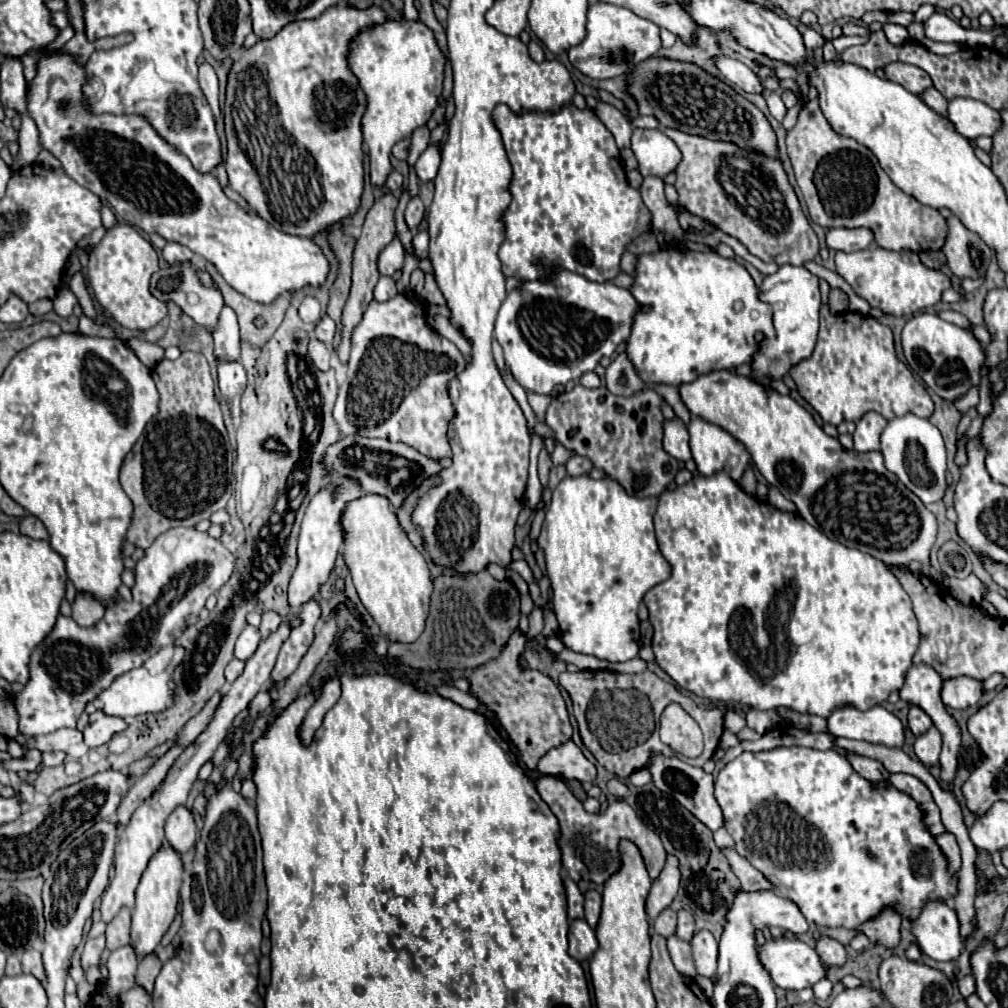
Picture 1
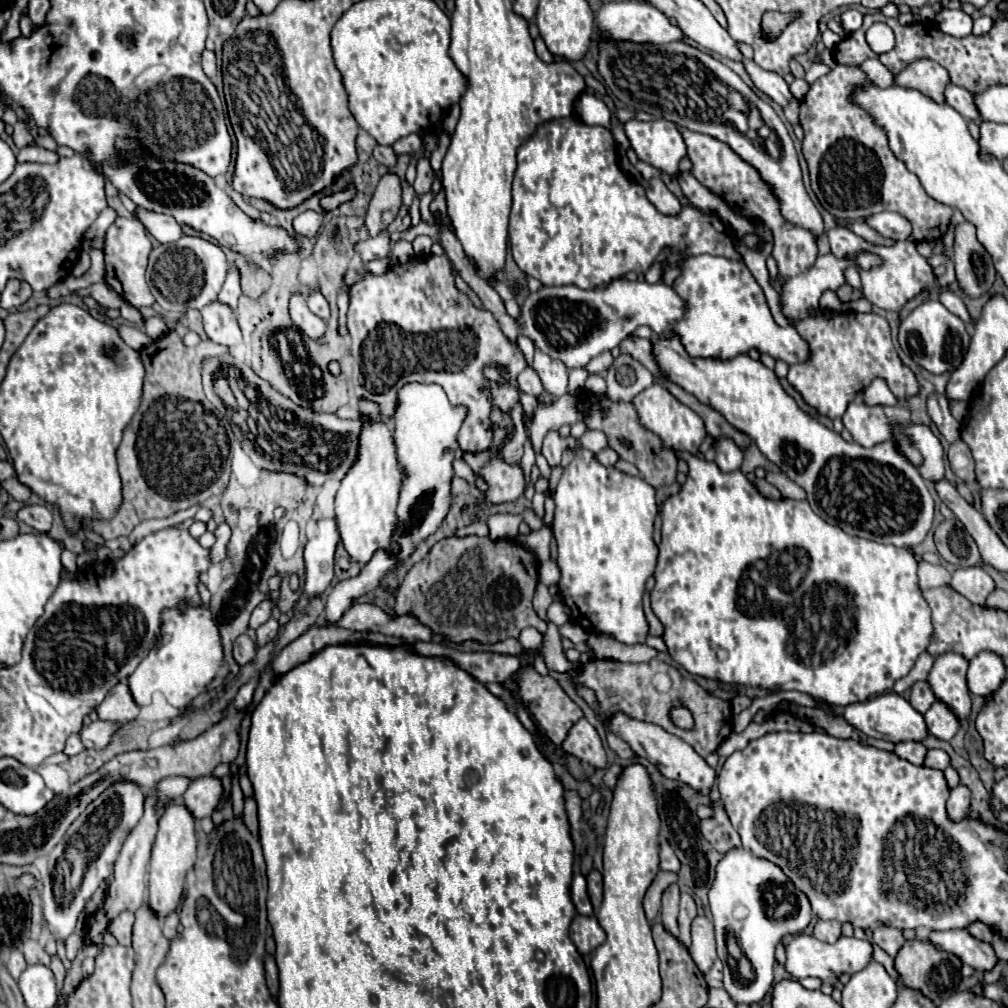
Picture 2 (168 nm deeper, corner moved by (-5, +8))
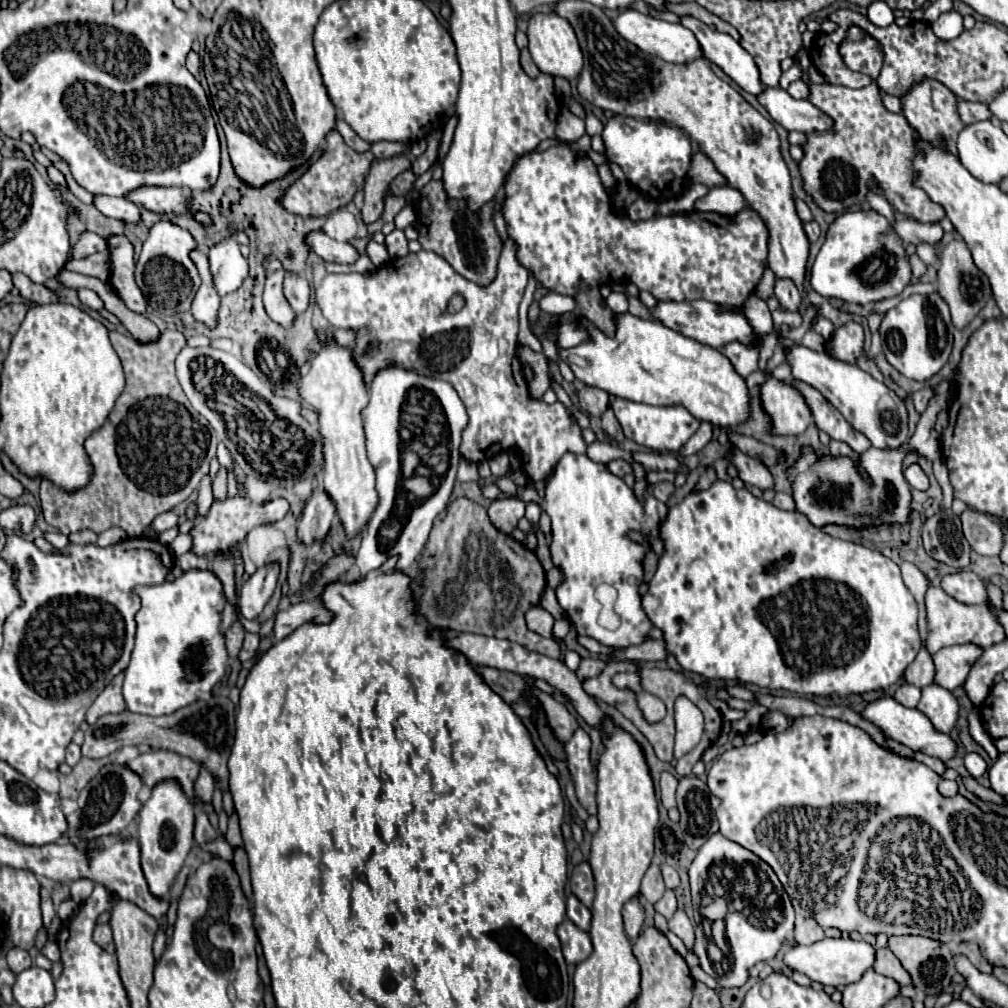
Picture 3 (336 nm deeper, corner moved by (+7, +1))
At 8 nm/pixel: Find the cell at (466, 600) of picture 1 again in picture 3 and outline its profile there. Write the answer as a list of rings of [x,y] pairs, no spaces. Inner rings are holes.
[[[466,497],[452,501],[446,509],[446,517],[430,531],[430,537],[424,545],[424,551],[418,563],[420,563],[420,569],[426,573],[426,589],[420,597],[420,613],[432,625],[452,629],[452,631],[462,631],[462,633],[478,633],[478,635],[488,635],[488,637],[498,637],[498,639],[510,639],[546,657],[552,657],[552,659],[562,657],[560,645],[556,653],[554,639],[546,639],[546,637],[540,637],[538,633],[532,633],[524,621],[524,613],[530,607],[538,605],[540,595],[546,587],[544,567],[540,565],[534,551],[518,543],[514,537],[498,531],[490,523],[488,513],[482,505]]]

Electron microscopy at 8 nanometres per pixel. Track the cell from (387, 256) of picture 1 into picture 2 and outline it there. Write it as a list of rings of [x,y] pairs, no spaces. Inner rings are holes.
[[[382,232],[376,238],[368,238],[364,242],[358,242],[356,244],[356,250],[360,252],[360,256],[362,256],[364,262],[378,260],[378,258],[388,258],[390,256],[390,250],[392,250],[390,234],[388,232]]]

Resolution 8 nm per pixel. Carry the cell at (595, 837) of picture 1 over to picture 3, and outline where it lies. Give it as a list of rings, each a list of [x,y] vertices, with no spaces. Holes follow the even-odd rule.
[[[662,865],[662,875],[664,875],[664,883],[668,889],[676,889],[680,885],[680,877],[678,871],[670,865]]]

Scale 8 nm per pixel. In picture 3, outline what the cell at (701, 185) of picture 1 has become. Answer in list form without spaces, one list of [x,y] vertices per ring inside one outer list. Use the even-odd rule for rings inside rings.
[[[778,279],[776,281],[776,299],[782,311],[798,311],[802,295],[798,293],[796,285],[788,279]]]

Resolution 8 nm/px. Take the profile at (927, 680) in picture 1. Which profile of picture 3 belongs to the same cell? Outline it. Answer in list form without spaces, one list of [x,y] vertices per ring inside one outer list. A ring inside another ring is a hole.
[[[962,643],[956,647],[940,649],[936,655],[932,655],[936,665],[936,683],[948,691],[954,691],[966,681],[972,663],[976,663],[980,655],[982,647],[976,647],[976,643]]]

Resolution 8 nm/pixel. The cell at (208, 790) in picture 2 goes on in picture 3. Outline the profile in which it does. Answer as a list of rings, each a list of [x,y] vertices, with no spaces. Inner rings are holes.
[[[200,769],[200,777],[196,781],[196,799],[200,801],[212,801],[212,793],[214,793],[214,777],[206,771]]]

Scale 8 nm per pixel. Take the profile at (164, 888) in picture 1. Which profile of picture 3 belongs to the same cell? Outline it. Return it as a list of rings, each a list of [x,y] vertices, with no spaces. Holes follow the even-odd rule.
[[[164,779],[152,787],[150,799],[142,805],[138,813],[138,843],[142,851],[142,869],[150,891],[156,897],[166,897],[176,873],[180,871],[190,847],[194,843],[194,807],[190,799],[180,791],[176,779]]]

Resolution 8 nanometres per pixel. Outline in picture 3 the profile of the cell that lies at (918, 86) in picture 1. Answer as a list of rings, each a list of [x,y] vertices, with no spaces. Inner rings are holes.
[[[924,79],[922,83],[916,83],[910,93],[902,97],[904,117],[918,131],[918,135],[928,143],[936,143],[936,147],[948,147],[952,155],[956,155],[958,133],[964,129],[964,123],[960,123],[960,115],[956,115],[956,103],[958,97],[934,79]]]

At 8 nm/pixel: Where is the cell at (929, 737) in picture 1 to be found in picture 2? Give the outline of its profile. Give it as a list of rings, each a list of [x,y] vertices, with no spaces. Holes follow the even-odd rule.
[[[938,700],[924,714],[924,720],[926,720],[928,732],[938,740],[950,740],[960,728],[960,724],[958,724],[956,716],[950,712],[950,708]]]

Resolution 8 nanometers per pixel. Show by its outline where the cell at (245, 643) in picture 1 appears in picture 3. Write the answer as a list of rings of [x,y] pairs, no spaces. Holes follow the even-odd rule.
[[[268,563],[264,567],[258,567],[256,573],[252,573],[250,579],[242,583],[240,611],[246,619],[256,619],[262,613],[264,605],[270,601],[276,589],[278,573],[280,573],[280,565]]]

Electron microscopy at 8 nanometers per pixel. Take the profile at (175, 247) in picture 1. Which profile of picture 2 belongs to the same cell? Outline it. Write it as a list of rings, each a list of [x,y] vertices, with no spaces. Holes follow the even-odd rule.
[[[138,208],[138,220],[146,226],[146,230],[160,242],[160,244],[170,244],[180,240],[184,236],[182,226],[168,214],[154,214],[148,210]]]

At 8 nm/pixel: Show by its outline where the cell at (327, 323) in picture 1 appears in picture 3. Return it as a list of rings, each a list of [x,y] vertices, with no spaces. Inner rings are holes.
[[[286,271],[284,275],[284,297],[288,299],[290,307],[296,313],[302,313],[308,307],[308,299],[310,299],[310,285],[304,277],[296,277],[290,271]]]

